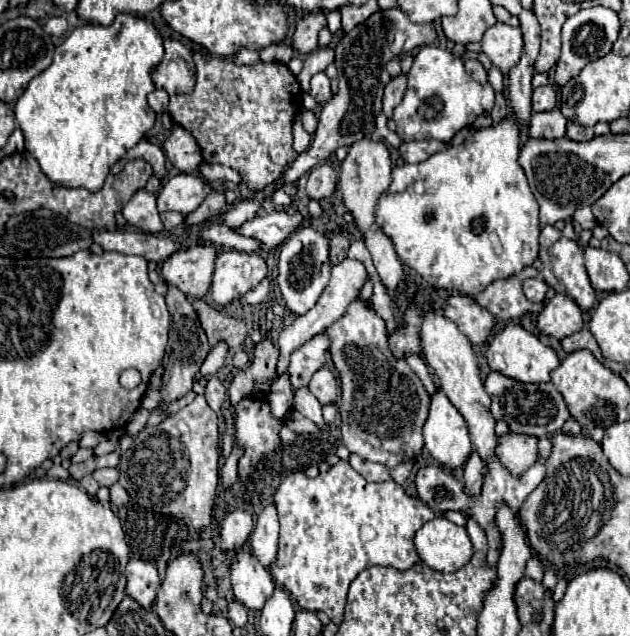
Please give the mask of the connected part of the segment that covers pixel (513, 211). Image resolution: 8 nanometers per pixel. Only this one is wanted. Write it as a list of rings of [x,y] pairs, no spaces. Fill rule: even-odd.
[[[504,119],[500,125],[492,125],[486,129],[476,131],[472,137],[468,137],[462,145],[452,145],[446,151],[434,153],[430,159],[426,159],[424,163],[418,165],[402,165],[396,167],[392,171],[392,183],[388,187],[388,191],[384,191],[378,199],[378,207],[374,207],[374,221],[378,223],[378,227],[382,229],[382,233],[386,237],[392,239],[394,249],[398,253],[398,257],[402,259],[402,263],[406,263],[410,269],[414,269],[426,283],[430,283],[436,289],[460,289],[464,293],[470,295],[478,295],[482,293],[492,281],[496,279],[504,279],[510,277],[514,273],[518,273],[520,269],[524,269],[526,265],[532,265],[538,259],[538,235],[540,235],[540,225],[538,225],[538,203],[528,187],[526,175],[522,171],[522,167],[518,165],[518,151],[520,151],[520,129],[518,123],[514,119]]]

